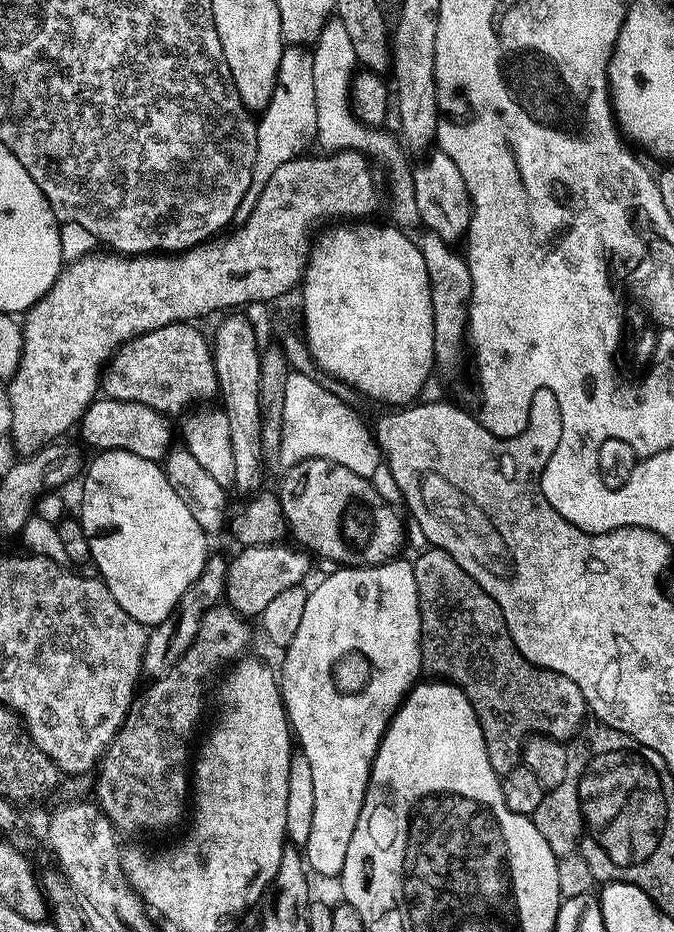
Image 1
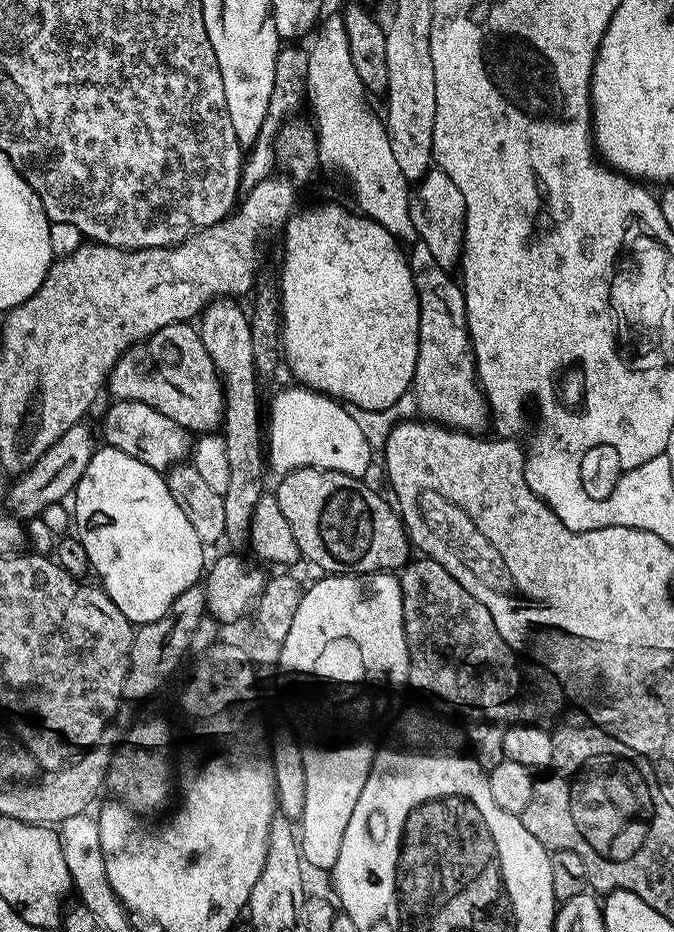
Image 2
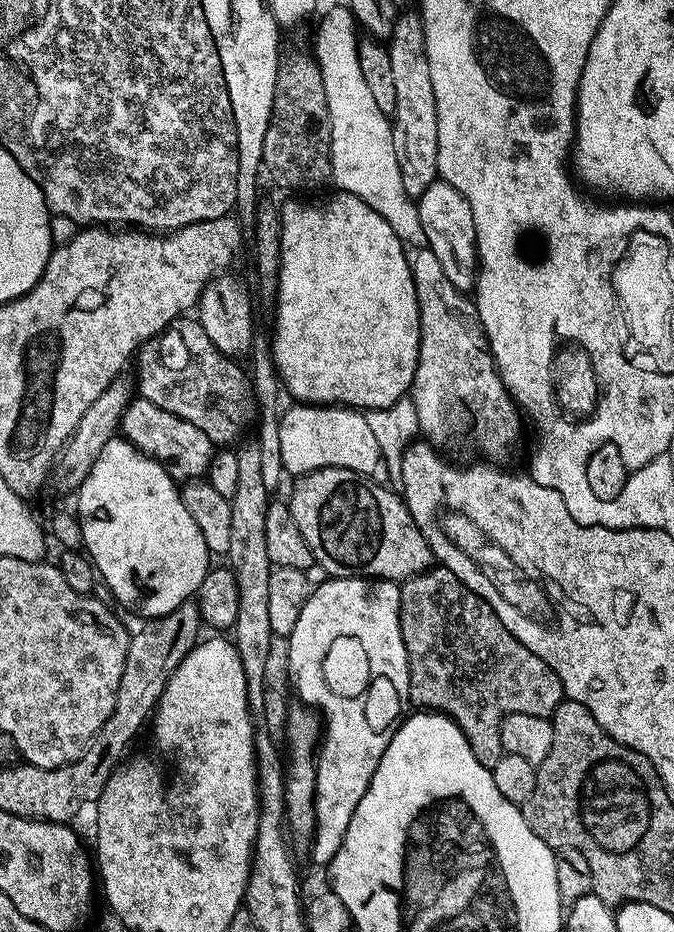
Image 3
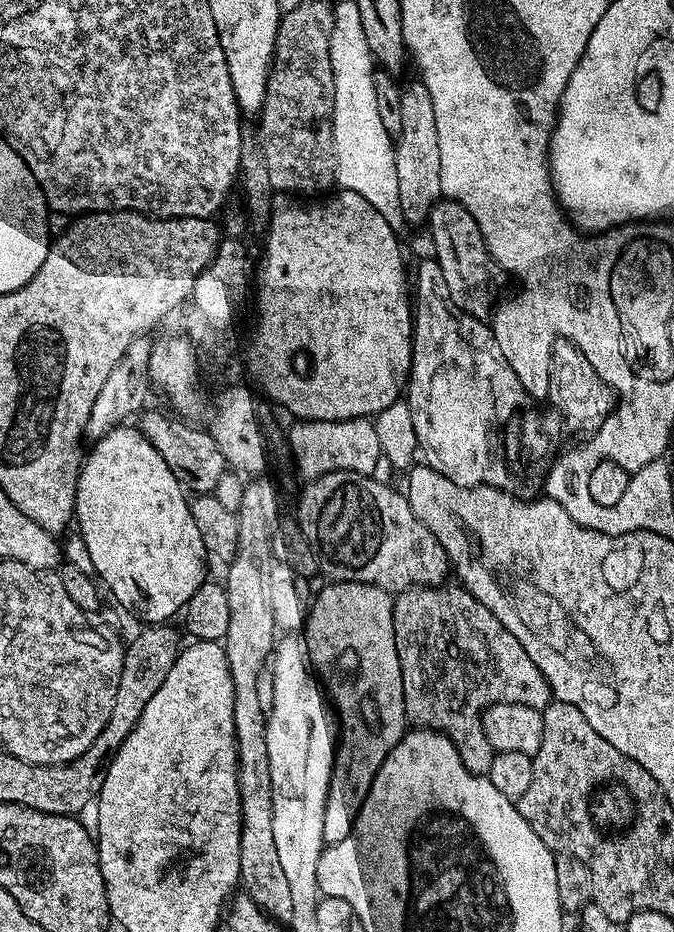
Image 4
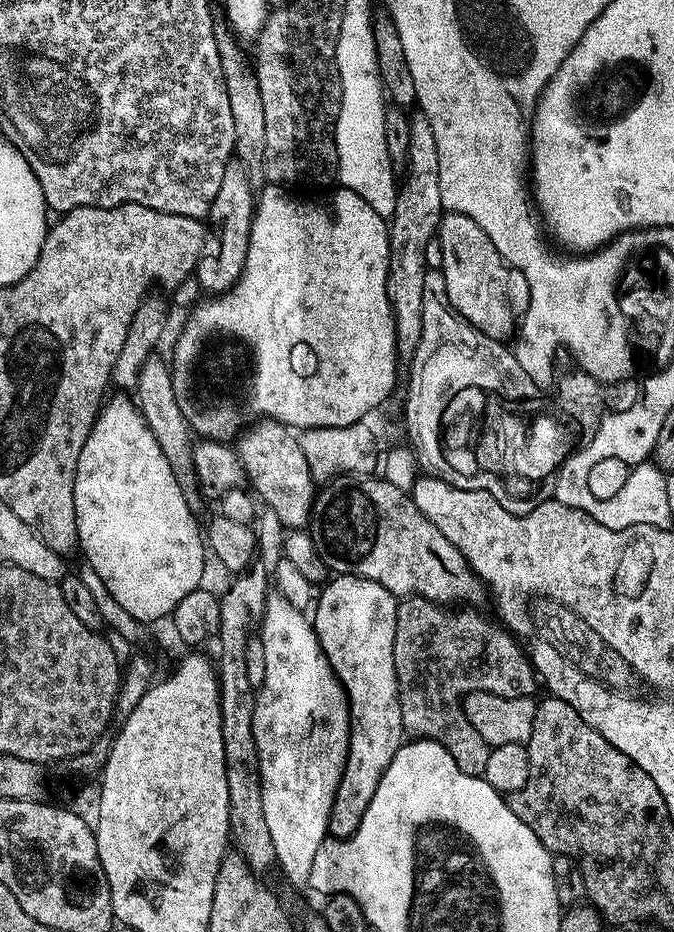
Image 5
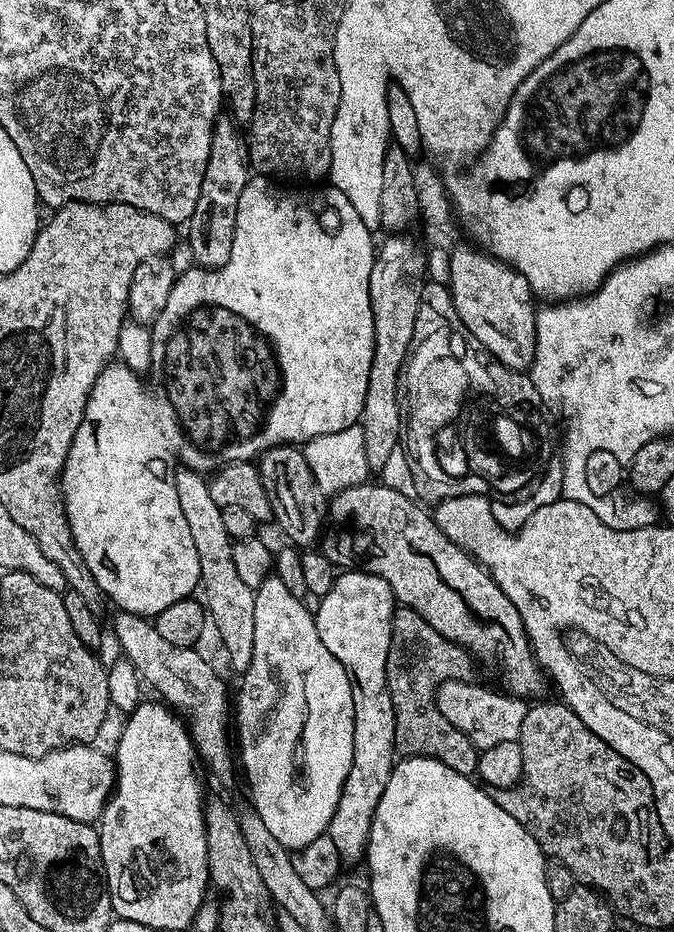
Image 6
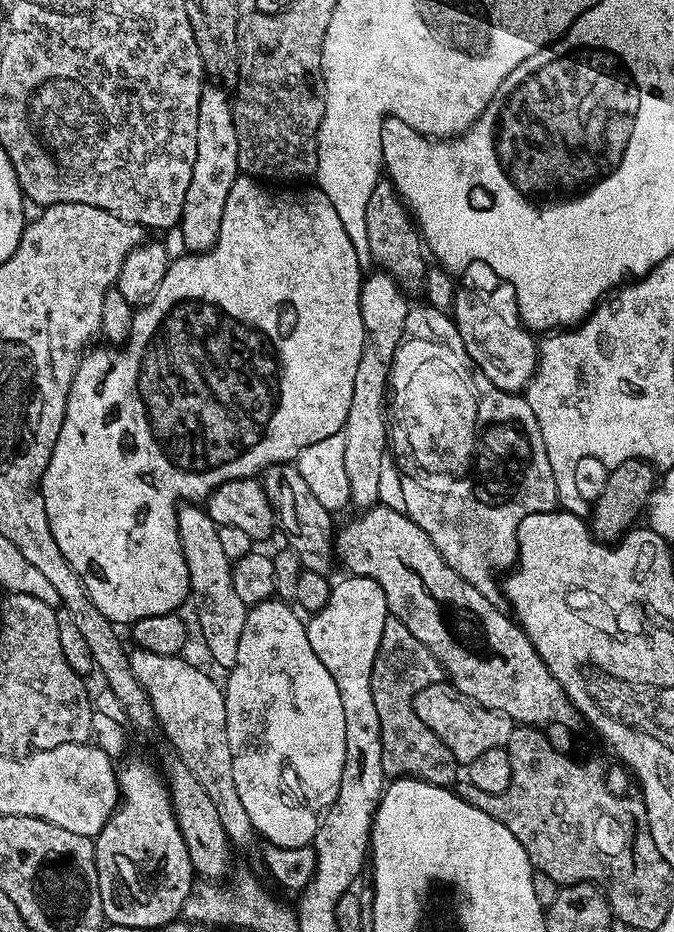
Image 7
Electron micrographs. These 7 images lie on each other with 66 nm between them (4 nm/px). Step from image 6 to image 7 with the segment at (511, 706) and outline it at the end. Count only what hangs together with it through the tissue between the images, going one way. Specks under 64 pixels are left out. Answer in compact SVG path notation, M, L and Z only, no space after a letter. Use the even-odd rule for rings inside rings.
M450 682L431 684L420 689L413 698L412 705L418 718L447 748L447 755L453 756L460 766L466 766L478 758L478 754L486 754L486 750L505 747L512 736L514 722L510 717L495 712L492 708L482 707Z

